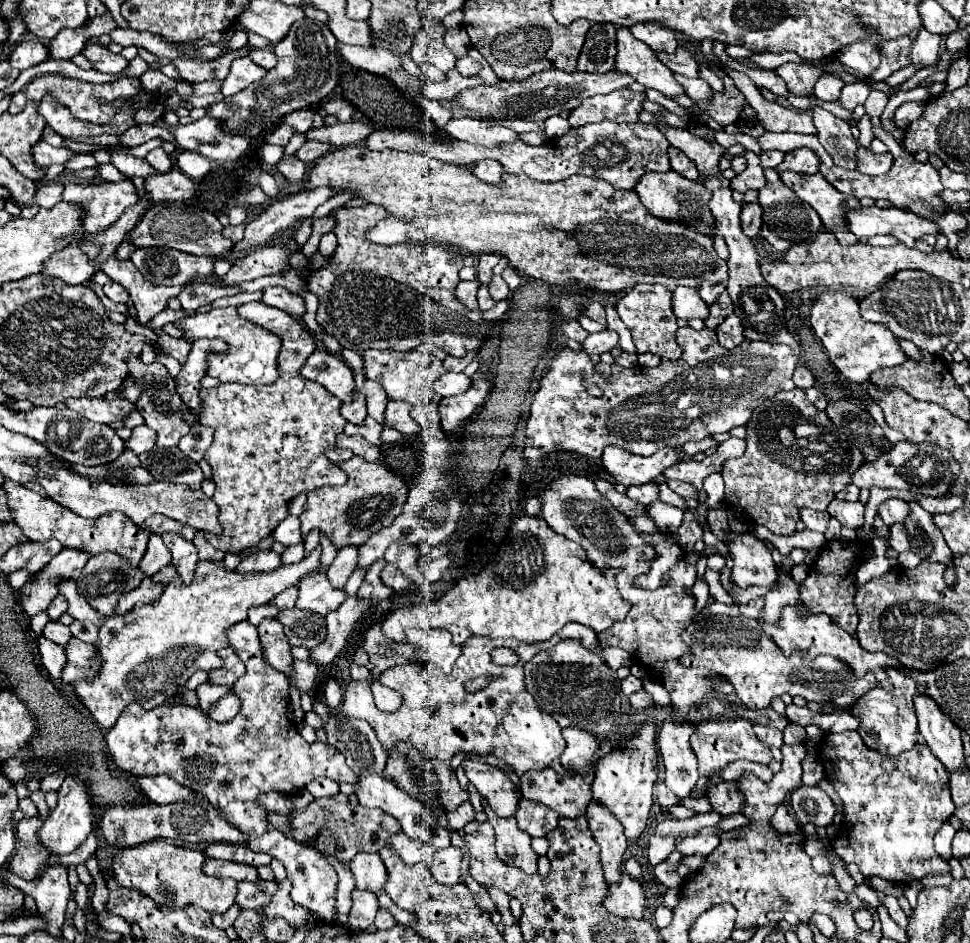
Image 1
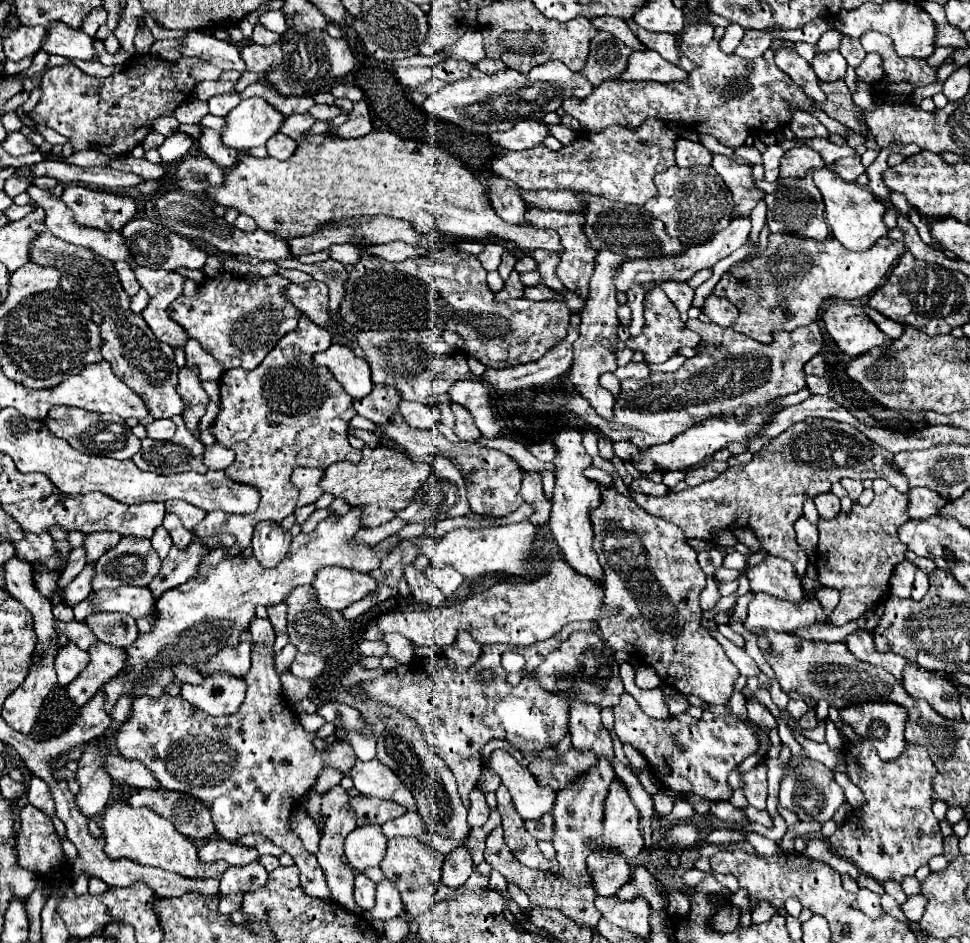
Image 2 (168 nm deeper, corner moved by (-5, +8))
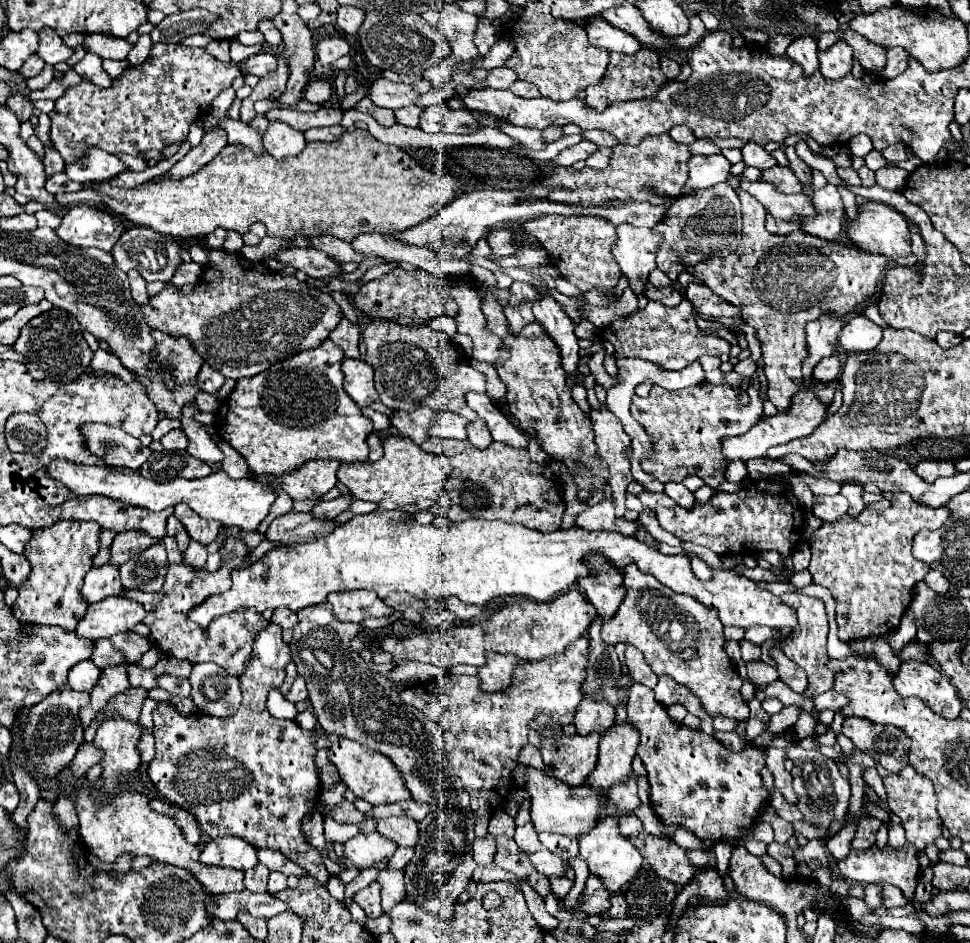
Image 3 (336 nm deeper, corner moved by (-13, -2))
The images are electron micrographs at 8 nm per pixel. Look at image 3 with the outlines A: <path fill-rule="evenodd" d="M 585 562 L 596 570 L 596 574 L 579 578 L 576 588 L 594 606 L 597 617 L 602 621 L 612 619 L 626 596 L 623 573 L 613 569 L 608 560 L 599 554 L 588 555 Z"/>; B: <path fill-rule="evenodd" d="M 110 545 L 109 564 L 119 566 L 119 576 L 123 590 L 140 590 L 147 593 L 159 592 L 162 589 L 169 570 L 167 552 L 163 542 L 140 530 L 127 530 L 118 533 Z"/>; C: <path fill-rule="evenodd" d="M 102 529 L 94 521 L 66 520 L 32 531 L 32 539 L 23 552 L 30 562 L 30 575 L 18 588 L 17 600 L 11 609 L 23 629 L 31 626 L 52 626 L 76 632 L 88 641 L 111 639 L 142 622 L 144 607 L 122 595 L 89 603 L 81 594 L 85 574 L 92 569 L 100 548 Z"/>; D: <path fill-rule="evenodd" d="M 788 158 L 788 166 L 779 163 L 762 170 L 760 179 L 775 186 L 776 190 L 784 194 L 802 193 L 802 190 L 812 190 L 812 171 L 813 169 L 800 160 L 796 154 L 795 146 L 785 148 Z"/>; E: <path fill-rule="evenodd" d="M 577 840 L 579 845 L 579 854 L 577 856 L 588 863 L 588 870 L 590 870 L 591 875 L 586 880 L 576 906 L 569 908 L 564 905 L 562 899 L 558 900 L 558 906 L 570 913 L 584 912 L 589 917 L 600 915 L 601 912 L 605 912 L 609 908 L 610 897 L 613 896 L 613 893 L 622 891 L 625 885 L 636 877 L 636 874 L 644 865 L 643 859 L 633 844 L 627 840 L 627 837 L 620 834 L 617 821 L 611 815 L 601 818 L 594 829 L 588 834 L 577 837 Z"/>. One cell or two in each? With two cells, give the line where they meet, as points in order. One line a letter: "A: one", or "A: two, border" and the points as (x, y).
A: one
B: two, border (160, 540), (130, 557), (119, 566)
C: two, border (89, 603), (81, 617), (73, 631)
D: two, border (788, 165), (802, 183), (803, 188)
E: two, border (591, 875), (596, 876), (612, 893)

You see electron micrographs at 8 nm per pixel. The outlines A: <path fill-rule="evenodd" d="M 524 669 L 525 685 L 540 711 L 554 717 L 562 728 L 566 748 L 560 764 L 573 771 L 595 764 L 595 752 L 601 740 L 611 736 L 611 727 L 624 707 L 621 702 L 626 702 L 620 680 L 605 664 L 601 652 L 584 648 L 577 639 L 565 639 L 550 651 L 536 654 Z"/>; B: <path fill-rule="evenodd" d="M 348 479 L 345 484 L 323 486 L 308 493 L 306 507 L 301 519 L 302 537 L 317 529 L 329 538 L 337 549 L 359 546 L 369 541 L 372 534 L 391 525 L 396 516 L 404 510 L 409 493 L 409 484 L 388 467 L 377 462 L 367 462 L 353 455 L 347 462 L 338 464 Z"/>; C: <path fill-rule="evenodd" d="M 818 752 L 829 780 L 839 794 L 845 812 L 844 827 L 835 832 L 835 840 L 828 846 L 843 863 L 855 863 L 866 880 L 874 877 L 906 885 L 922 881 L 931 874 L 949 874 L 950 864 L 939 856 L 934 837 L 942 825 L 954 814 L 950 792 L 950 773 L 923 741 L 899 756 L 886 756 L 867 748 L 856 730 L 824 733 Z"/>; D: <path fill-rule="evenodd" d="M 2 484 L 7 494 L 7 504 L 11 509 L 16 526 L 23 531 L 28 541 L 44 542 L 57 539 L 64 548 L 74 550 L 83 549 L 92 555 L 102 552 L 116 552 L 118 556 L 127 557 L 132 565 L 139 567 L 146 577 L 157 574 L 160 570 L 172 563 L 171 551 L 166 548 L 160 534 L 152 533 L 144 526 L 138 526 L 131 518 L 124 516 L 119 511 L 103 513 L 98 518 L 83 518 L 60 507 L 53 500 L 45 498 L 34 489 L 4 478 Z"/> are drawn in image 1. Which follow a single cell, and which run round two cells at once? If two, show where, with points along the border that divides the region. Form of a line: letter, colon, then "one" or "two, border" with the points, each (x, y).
A: two, border (562, 728), (567, 726), (579, 727), (593, 732), (600, 740)
B: one
C: one
D: two, border (152, 533), (147, 540), (146, 549), (138, 566)

